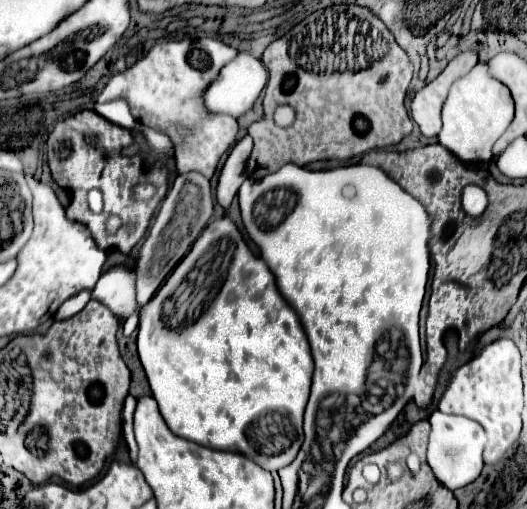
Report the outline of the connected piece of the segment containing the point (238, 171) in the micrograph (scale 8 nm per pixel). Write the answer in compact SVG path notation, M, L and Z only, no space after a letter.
M244 135L230 151L222 171L220 171L220 177L218 177L218 185L216 185L216 201L222 205L222 207L230 207L238 187L242 185L244 181L244 167L246 167L246 159L250 157L250 151L252 151L252 137L250 135Z

